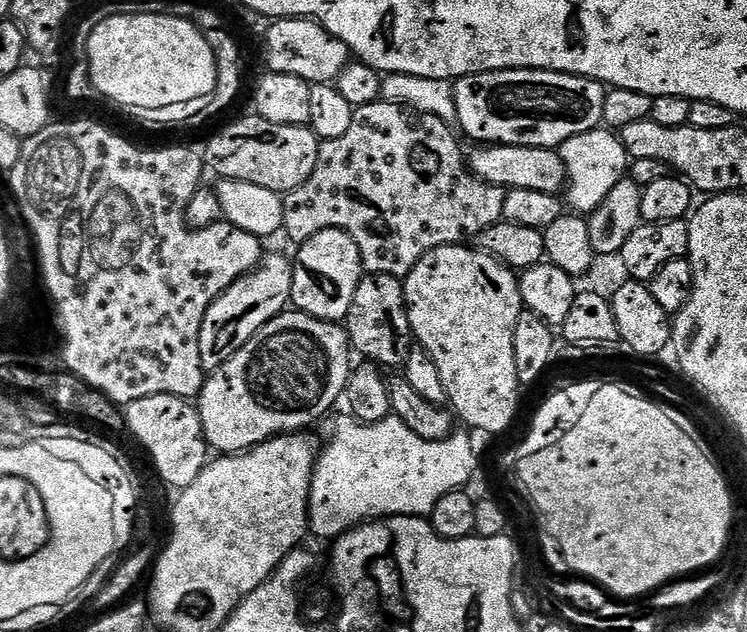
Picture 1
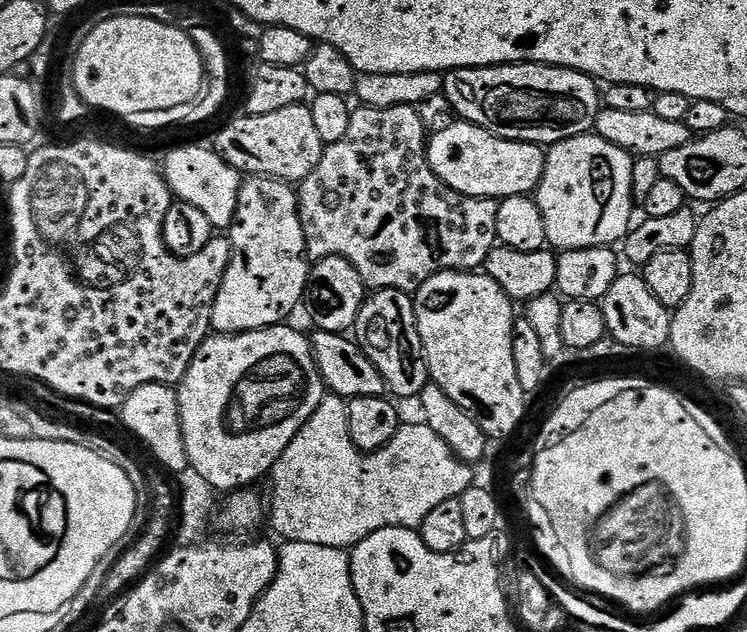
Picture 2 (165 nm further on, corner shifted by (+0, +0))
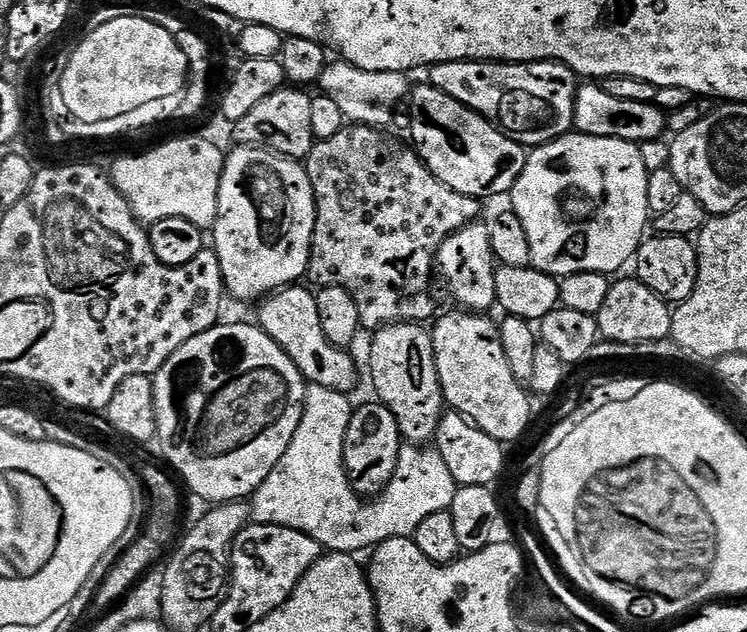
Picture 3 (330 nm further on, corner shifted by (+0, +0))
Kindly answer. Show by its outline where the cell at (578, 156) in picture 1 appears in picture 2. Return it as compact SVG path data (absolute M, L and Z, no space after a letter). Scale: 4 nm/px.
M585 134L551 145L534 199L546 222L548 243L560 252L607 248L623 241L633 227L633 157L601 136Z

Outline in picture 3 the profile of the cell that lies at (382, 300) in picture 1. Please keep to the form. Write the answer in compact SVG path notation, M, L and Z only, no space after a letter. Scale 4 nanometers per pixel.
M385 324L373 336L376 337L372 340L372 357L369 358L368 364L372 367L372 388L376 391L375 399L385 404L390 414L394 414L400 435L409 445L431 445L435 441L436 431L440 425L440 419L444 417L446 405L434 362L429 329L420 324Z

